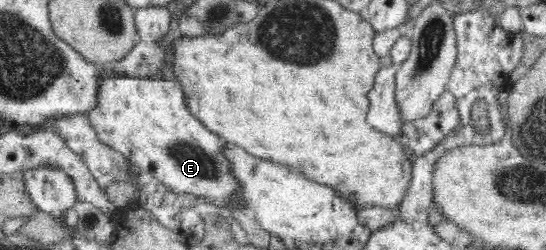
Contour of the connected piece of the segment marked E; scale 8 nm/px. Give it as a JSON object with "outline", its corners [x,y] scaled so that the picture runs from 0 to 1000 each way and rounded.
{"outline":[[[218,304],[192,308],[181,340],[181,428],[159,452],[159,464],[189,572],[236,632],[240,656],[251,664],[264,708],[282,712],[313,748],[322,772],[364,792],[396,828],[452,832],[443,792],[443,728],[429,700],[427,660],[416,632],[416,572],[350,448],[341,372],[321,316],[256,320]]]}

